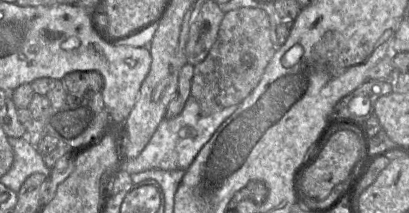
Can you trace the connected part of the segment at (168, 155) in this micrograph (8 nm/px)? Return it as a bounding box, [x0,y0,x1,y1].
[123,98,236,175]

